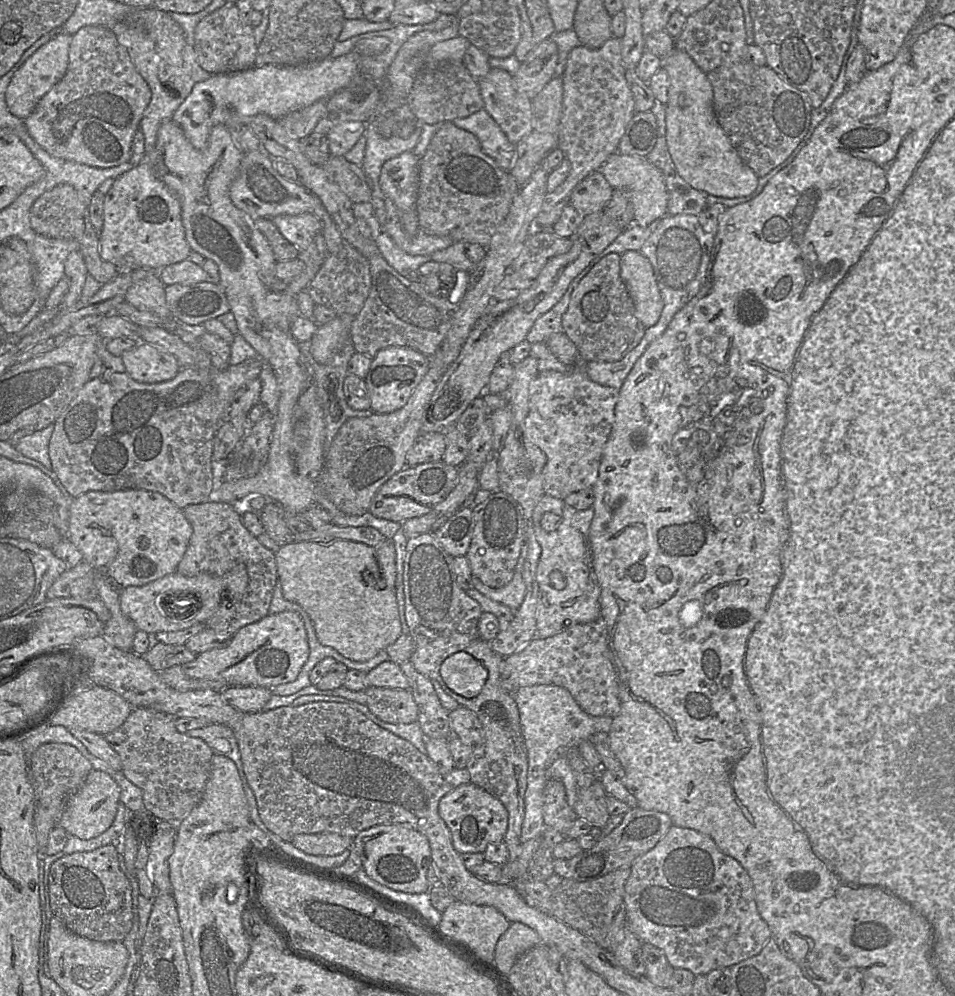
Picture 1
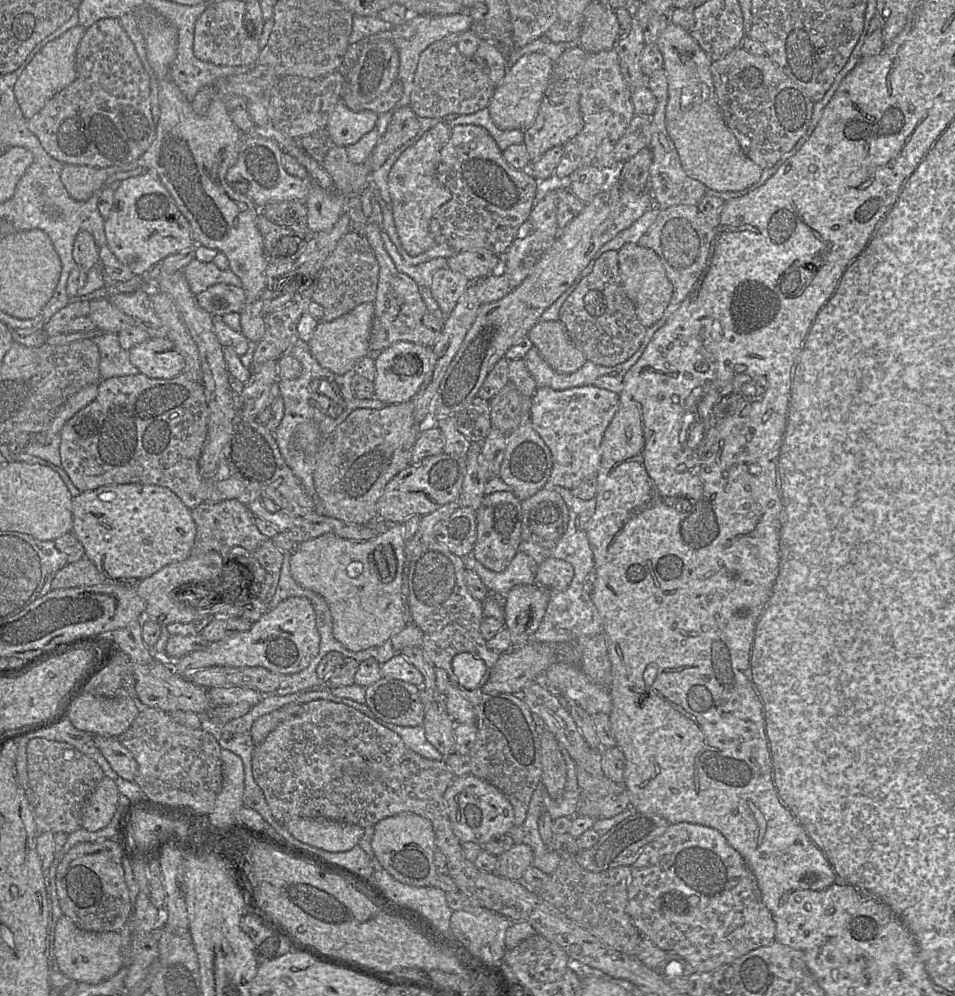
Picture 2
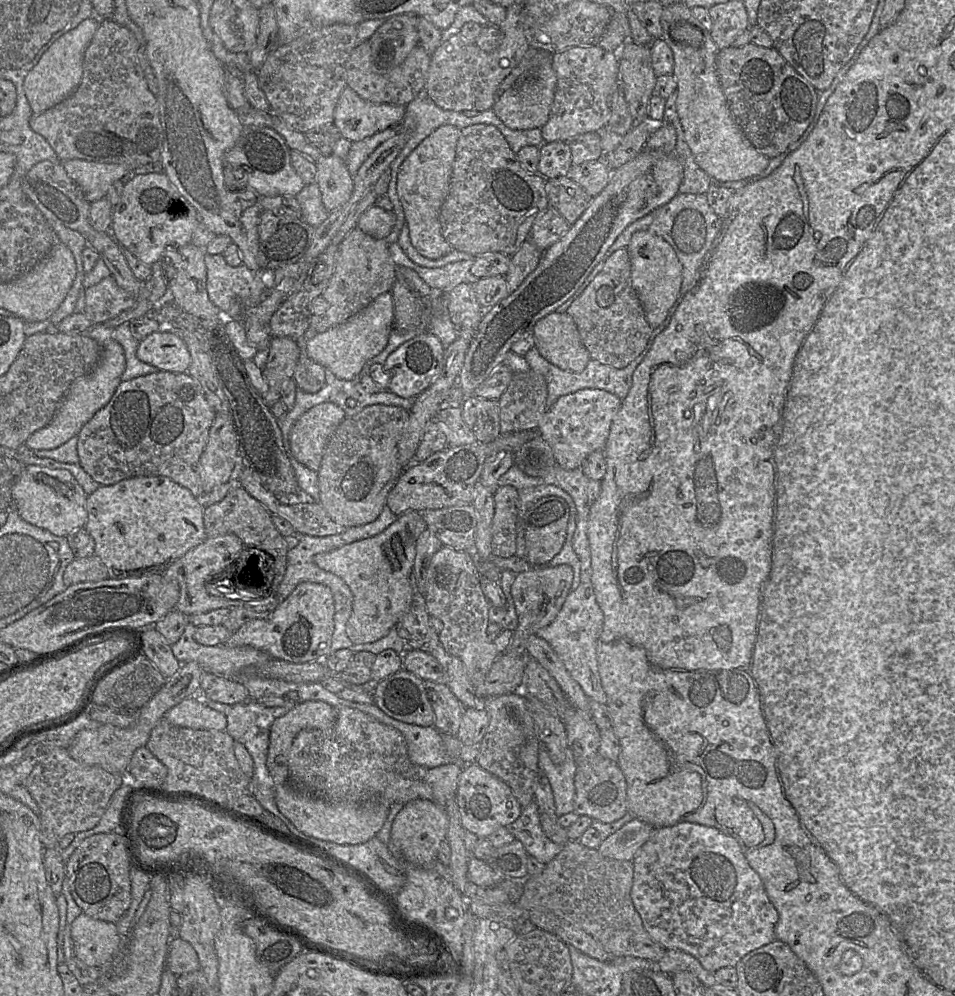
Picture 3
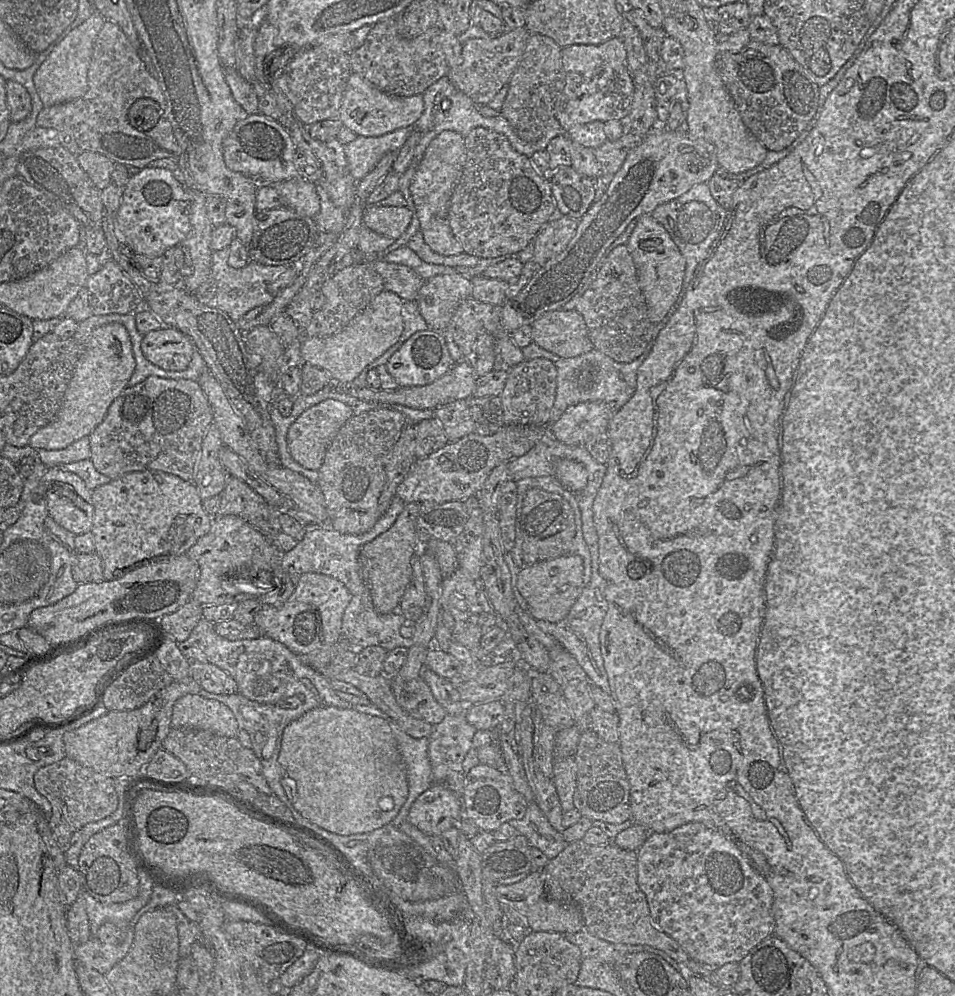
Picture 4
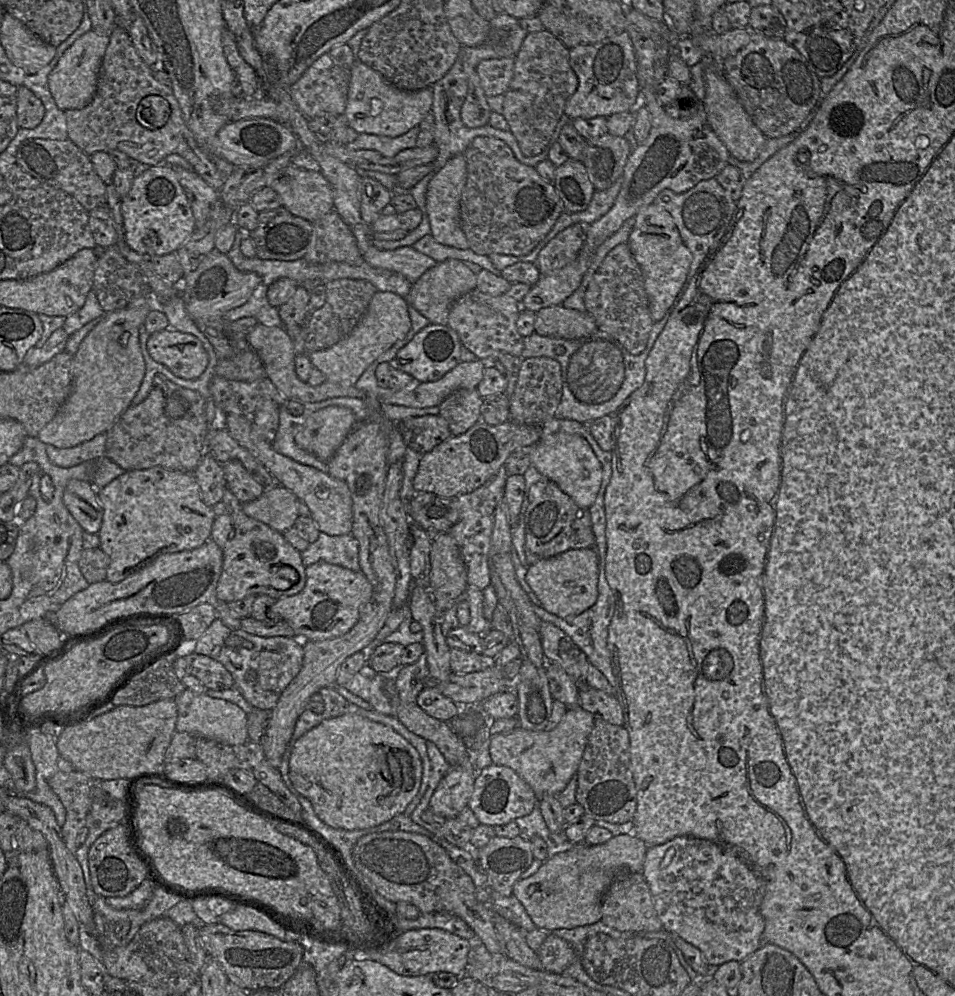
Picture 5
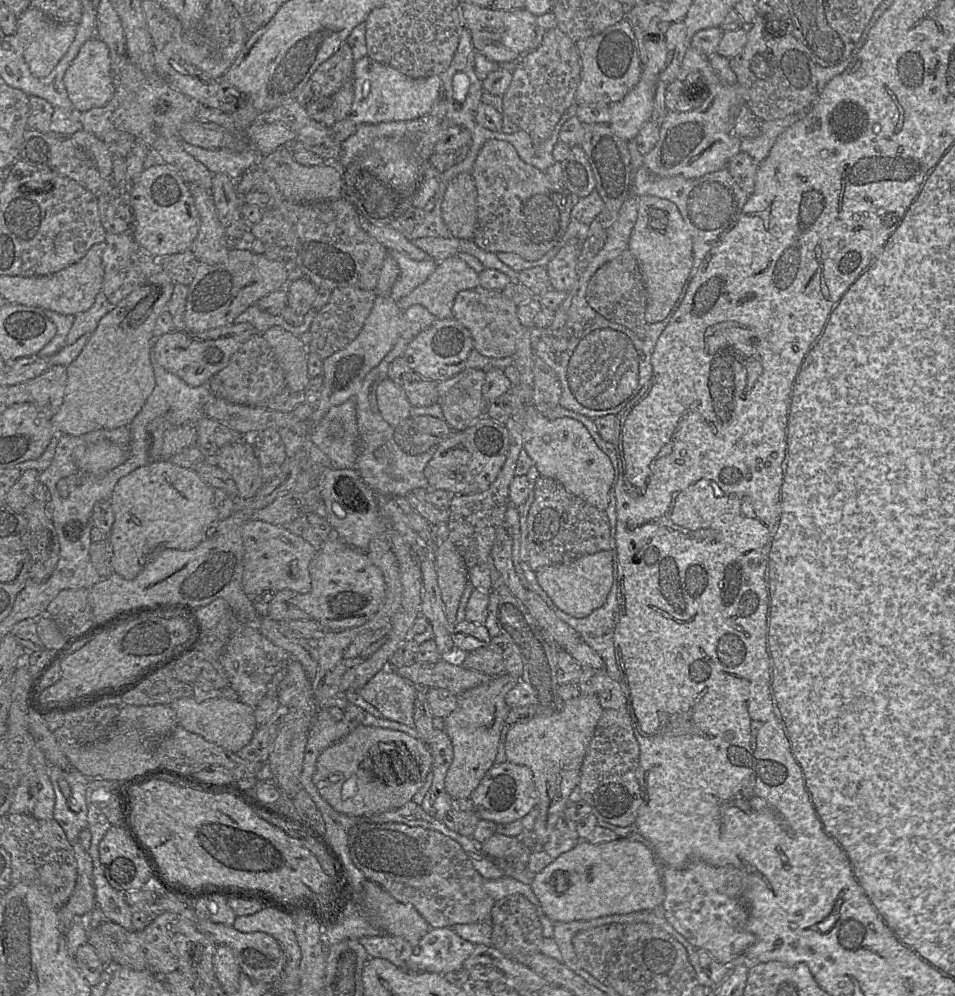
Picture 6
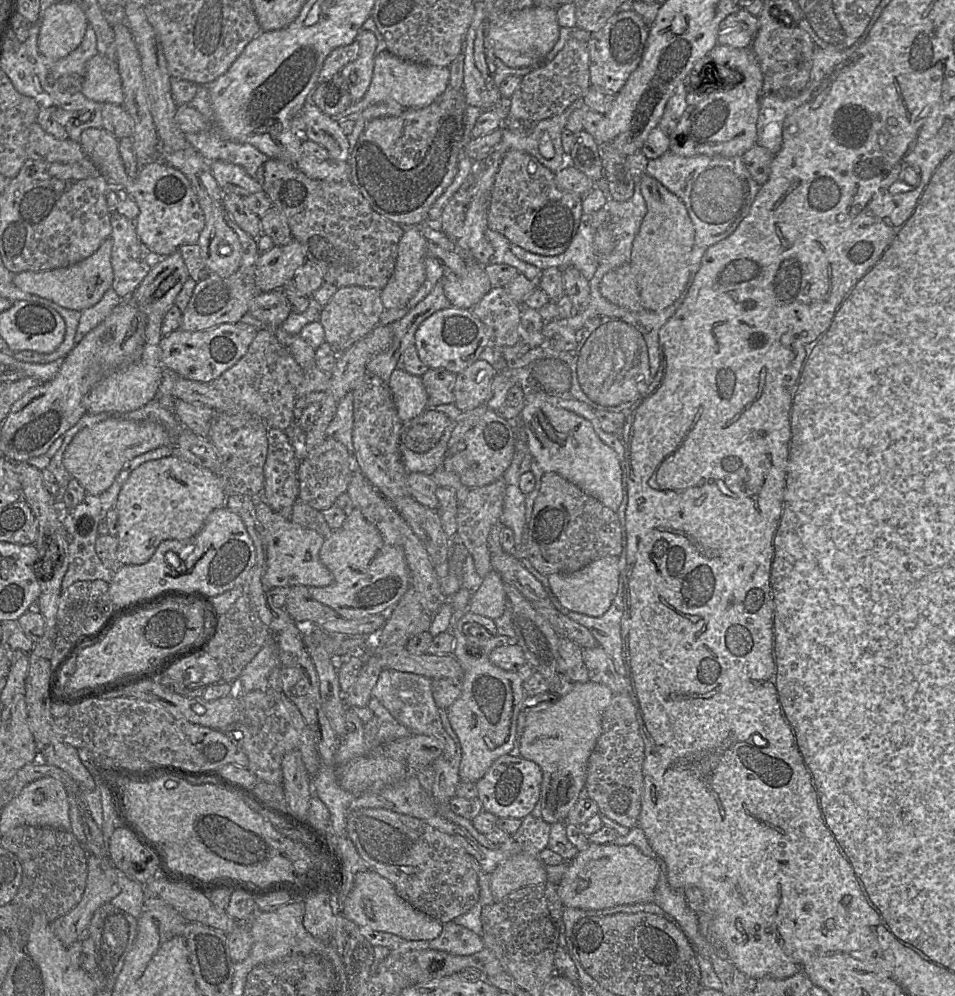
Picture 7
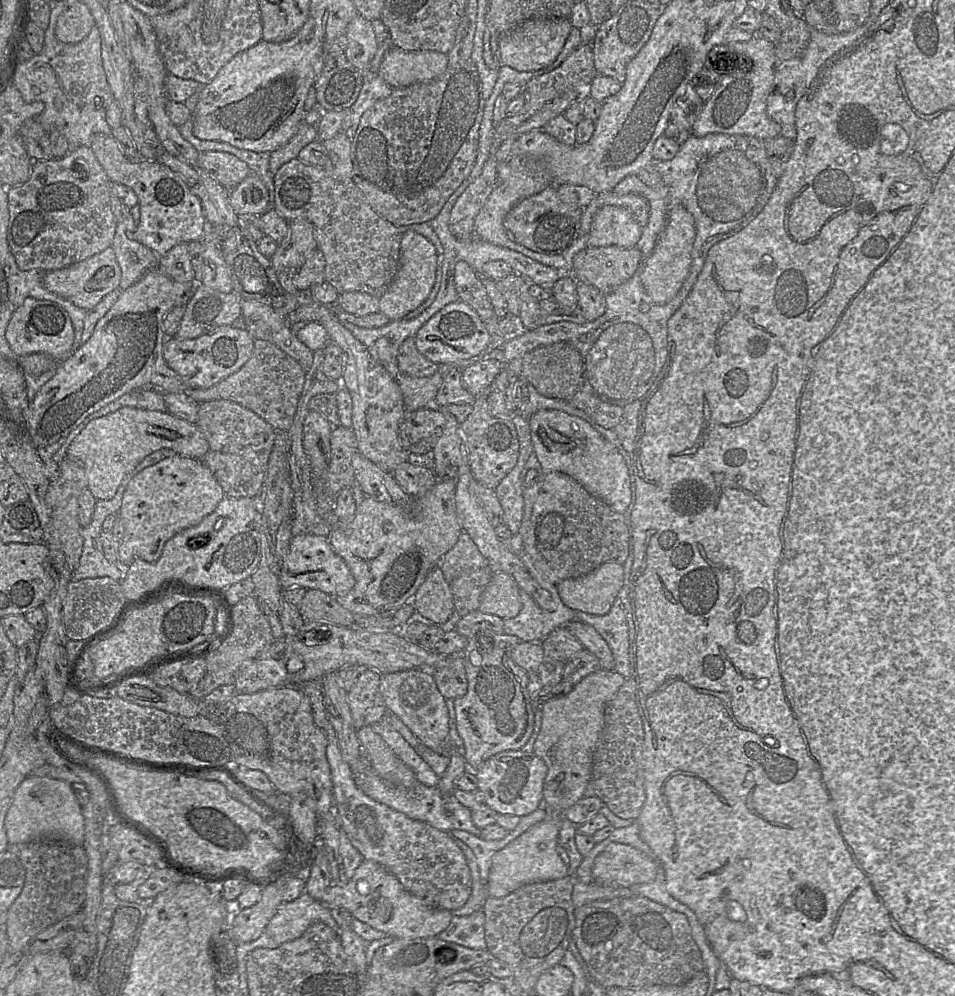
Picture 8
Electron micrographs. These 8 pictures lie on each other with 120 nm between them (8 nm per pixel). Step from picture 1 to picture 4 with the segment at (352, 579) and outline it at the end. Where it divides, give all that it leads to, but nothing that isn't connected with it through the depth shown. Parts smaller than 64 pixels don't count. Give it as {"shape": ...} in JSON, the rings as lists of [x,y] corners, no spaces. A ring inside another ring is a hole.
{"shape":[[[411,502],[405,505],[395,523],[386,532],[364,544],[359,554],[361,575],[368,583],[374,609],[379,614],[397,611],[401,598],[412,578],[412,565],[420,557],[420,546],[432,539],[428,532],[418,529],[418,517],[423,504]]]}

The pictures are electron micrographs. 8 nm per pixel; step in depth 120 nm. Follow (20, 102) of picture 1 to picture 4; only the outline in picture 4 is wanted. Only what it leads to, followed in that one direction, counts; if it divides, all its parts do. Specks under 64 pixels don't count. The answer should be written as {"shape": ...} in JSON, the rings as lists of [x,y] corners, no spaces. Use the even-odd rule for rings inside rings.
{"shape":[[[94,11],[85,22],[72,29],[66,37],[55,46],[49,56],[36,70],[33,76],[33,82],[45,108],[74,101],[87,92],[87,74],[94,42],[105,21],[106,19],[101,14]]]}

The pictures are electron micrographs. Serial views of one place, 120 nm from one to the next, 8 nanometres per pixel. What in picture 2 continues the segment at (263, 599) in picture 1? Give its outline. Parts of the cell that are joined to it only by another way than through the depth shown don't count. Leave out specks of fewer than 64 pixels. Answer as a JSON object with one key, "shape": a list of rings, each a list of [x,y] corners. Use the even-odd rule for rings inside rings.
{"shape":[[[239,499],[223,500],[220,502],[203,502],[191,510],[191,516],[196,525],[196,536],[192,546],[190,556],[198,556],[211,551],[220,553],[224,557],[224,566],[226,555],[234,546],[240,546],[246,549],[254,557],[265,571],[264,580],[260,591],[250,590],[247,597],[250,598],[249,608],[246,609],[239,618],[256,622],[268,611],[268,604],[271,601],[277,584],[279,582],[280,572],[284,552],[282,552],[272,541],[270,537],[263,535],[254,523],[254,515]]]}

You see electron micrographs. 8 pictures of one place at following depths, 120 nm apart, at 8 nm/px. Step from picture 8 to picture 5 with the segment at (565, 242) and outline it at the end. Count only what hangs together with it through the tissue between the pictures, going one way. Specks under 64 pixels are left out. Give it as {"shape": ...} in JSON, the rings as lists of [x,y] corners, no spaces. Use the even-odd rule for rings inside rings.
{"shape":[[[475,137],[466,148],[464,156],[467,179],[460,200],[460,224],[469,243],[468,249],[484,256],[529,254],[565,211],[553,183],[544,180],[534,167],[519,162],[508,144],[496,137]]]}

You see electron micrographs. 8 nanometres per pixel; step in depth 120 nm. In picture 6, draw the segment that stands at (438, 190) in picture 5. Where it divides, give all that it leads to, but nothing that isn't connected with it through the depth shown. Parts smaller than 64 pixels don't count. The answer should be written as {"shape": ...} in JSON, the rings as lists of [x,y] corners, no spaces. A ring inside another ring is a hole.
{"shape":[[[461,173],[448,182],[441,210],[452,237],[473,240],[477,219],[477,190],[471,174]]]}

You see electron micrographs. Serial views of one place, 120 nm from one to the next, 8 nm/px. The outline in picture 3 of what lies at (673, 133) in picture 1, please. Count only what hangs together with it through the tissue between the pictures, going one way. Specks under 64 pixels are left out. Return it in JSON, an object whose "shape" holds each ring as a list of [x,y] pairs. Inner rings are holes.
{"shape":[[[684,4],[663,8],[660,19],[661,38],[671,48],[674,57],[673,76],[677,82],[676,111],[685,142],[696,164],[718,183],[749,179],[760,174],[768,158],[758,152],[744,136],[731,114],[716,72],[718,48],[710,31],[693,17]]]}

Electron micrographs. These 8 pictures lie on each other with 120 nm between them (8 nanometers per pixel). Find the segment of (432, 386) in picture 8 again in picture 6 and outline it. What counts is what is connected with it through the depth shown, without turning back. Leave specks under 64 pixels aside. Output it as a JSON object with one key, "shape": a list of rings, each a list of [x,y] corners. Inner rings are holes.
{"shape":[[[390,378],[384,379],[378,385],[376,395],[380,414],[394,428],[411,416],[412,405],[405,391]]]}

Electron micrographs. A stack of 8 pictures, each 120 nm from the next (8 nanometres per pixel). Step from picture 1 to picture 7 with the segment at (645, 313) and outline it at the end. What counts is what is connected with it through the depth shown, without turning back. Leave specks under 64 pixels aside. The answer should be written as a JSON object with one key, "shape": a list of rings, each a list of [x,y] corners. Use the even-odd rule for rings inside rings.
{"shape":[[[646,173],[641,180],[641,194],[647,212],[632,244],[630,265],[643,309],[656,312],[672,305],[686,287],[695,232],[682,201]]]}

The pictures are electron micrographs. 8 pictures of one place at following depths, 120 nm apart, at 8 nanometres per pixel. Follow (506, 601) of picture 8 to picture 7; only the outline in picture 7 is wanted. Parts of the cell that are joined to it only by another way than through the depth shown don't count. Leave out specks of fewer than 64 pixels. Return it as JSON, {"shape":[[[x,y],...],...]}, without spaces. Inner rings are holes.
{"shape":[[[491,570],[482,584],[473,592],[468,611],[495,620],[506,609],[504,581],[498,572]]]}

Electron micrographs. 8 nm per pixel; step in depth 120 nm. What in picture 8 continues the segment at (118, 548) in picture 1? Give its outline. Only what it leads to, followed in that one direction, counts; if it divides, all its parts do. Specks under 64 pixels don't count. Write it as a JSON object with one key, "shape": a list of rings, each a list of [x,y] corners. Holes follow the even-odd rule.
{"shape":[[[177,454],[144,468],[129,481],[118,511],[125,527],[119,561],[128,566],[137,559],[156,562],[169,539],[200,523],[224,497],[221,486],[202,459]]]}

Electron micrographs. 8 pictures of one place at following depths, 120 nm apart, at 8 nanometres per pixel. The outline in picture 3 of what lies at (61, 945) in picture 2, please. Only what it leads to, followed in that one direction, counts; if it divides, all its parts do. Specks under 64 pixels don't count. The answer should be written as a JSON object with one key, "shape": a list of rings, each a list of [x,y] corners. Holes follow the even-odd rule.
{"shape":[[[81,914],[70,924],[76,957],[91,967],[109,964],[117,956],[119,936],[115,923]]]}

